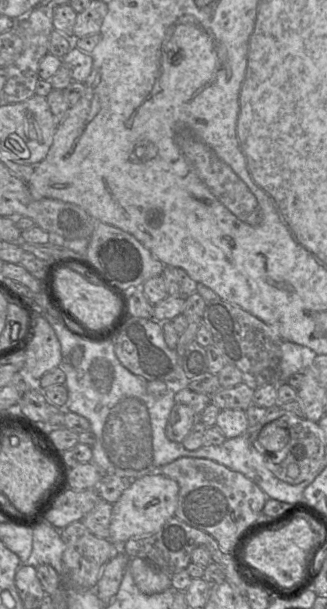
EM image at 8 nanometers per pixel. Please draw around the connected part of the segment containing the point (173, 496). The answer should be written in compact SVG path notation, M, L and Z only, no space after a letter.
M148 474L132 480L130 487L113 504L108 540L123 545L132 536L156 533L175 516L178 494L178 483L163 474Z

